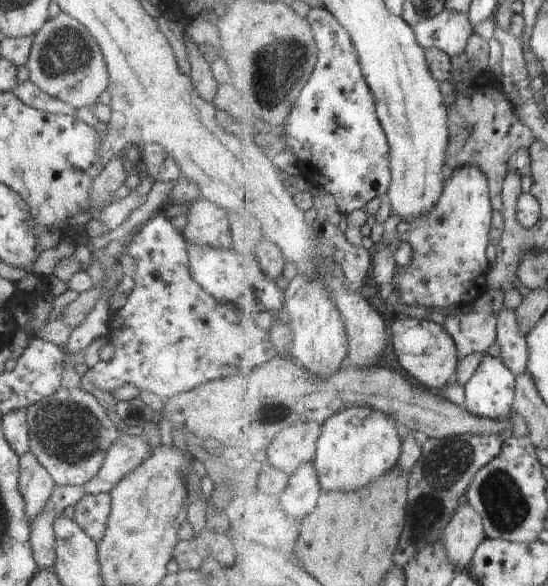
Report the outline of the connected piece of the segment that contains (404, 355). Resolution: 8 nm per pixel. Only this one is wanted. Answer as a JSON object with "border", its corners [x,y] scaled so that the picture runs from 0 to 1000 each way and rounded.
{"border":[[[734,539],[717,555],[721,601],[746,642],[786,666],[808,666],[836,635],[839,601],[830,575],[812,555],[785,546]]]}

